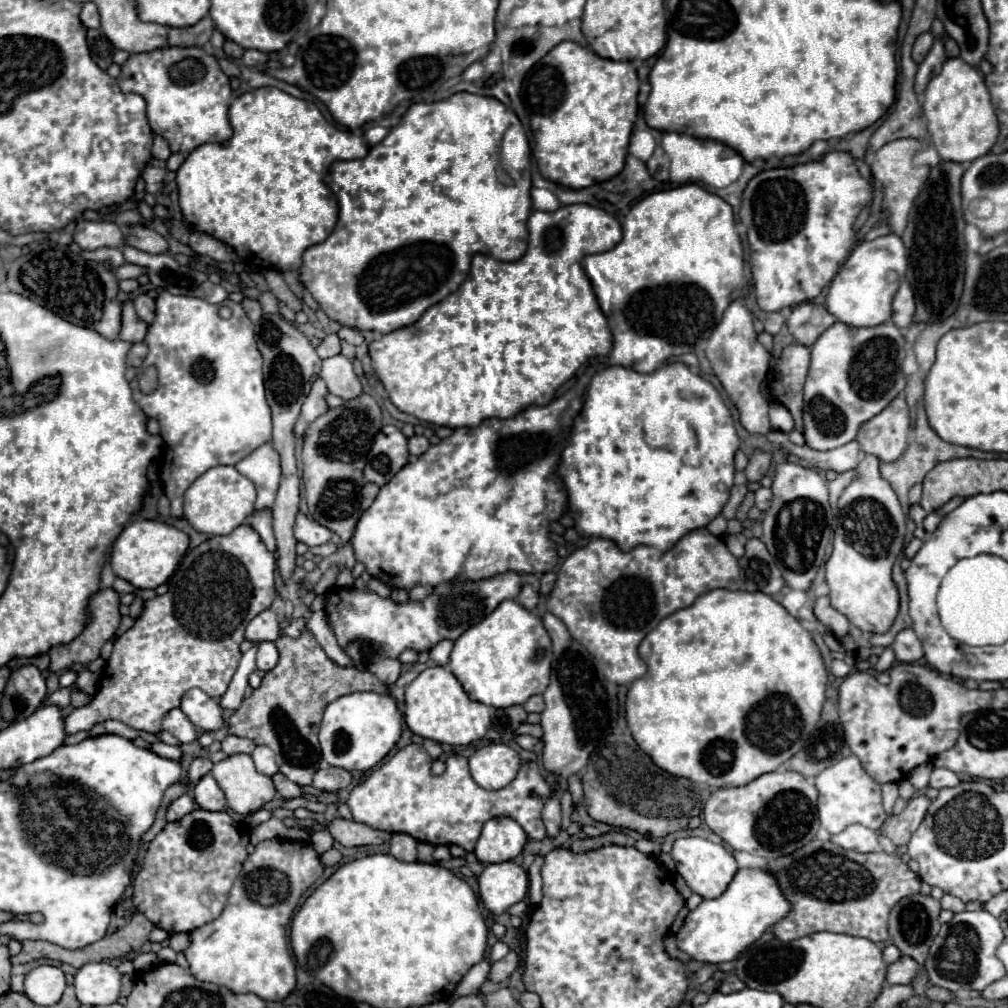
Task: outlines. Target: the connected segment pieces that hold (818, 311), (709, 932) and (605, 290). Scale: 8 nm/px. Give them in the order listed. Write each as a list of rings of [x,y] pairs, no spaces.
[[[804,302],[792,310],[786,324],[788,324],[790,334],[796,338],[796,342],[800,342],[804,346],[812,346],[816,342],[816,338],[826,328],[830,328],[834,322],[836,322],[836,318],[824,306]]]
[[[738,870],[726,892],[714,900],[702,900],[690,914],[686,916],[682,928],[676,932],[676,946],[686,952],[692,960],[704,964],[722,964],[734,960],[744,948],[754,944],[772,924],[782,920],[790,912],[790,902],[786,902],[782,890],[778,888],[776,878],[766,870]]]
[[[684,184],[648,194],[631,207],[622,224],[622,232],[624,238],[616,248],[586,256],[582,266],[612,330],[612,352],[608,354],[606,364],[618,364],[638,372],[654,372],[668,358],[692,352],[698,340],[706,340],[722,320],[730,302],[742,296],[744,250],[736,232],[732,206],[698,184]]]

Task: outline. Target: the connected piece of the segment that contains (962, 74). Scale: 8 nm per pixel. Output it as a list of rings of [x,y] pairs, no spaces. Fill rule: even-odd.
[[[962,58],[946,60],[944,66],[942,66],[942,72],[938,76],[934,76],[930,80],[926,92],[919,95],[919,101],[922,105],[922,114],[928,122],[930,138],[932,138],[934,148],[938,150],[942,160],[972,162],[972,160],[988,154],[990,148],[994,146],[996,136],[998,136],[998,120],[996,120],[996,114],[994,114],[994,106],[990,102],[988,88],[984,84],[984,76],[976,68],[966,64]]]

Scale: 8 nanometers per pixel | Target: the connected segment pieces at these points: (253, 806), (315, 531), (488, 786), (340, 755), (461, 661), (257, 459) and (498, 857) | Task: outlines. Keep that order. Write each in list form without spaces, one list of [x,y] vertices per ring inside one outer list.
[[[234,754],[214,764],[212,776],[226,794],[228,808],[236,814],[252,814],[276,794],[272,778],[254,768],[250,754]]]
[[[308,518],[308,520],[296,520],[294,538],[298,542],[304,542],[306,546],[320,546],[320,544],[328,542],[330,536],[332,536],[332,532],[326,530],[324,526],[320,526],[318,522],[314,522],[312,518]]]
[[[488,744],[468,758],[470,774],[484,790],[500,790],[508,786],[520,768],[520,758],[506,744]]]
[[[354,692],[330,702],[324,710],[318,732],[322,759],[330,766],[338,766],[348,772],[366,772],[394,748],[401,733],[402,714],[392,696],[376,692]]]
[[[504,600],[490,616],[486,616],[482,622],[474,624],[470,630],[466,630],[452,648],[450,654],[450,670],[462,684],[464,692],[470,696],[470,700],[494,706],[494,708],[506,708],[524,704],[530,696],[542,694],[550,682],[550,662],[552,662],[552,642],[542,626],[542,620],[528,612],[524,606],[520,606],[514,600]]]
[[[264,444],[256,448],[250,456],[240,460],[236,464],[236,470],[250,478],[258,490],[258,498],[254,502],[254,512],[272,508],[272,502],[278,492],[280,484],[280,456],[278,452],[270,446]]]
[[[492,818],[484,824],[474,854],[482,864],[506,862],[514,860],[526,842],[528,836],[518,822],[512,818]]]

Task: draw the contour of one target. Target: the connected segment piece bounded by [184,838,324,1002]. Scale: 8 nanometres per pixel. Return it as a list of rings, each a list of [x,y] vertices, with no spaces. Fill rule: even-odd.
[[[264,840],[246,858],[222,914],[190,932],[186,960],[194,978],[226,986],[236,994],[252,992],[264,1000],[280,1002],[296,986],[294,960],[288,950],[286,926],[300,896],[322,876],[320,856],[310,842]]]

